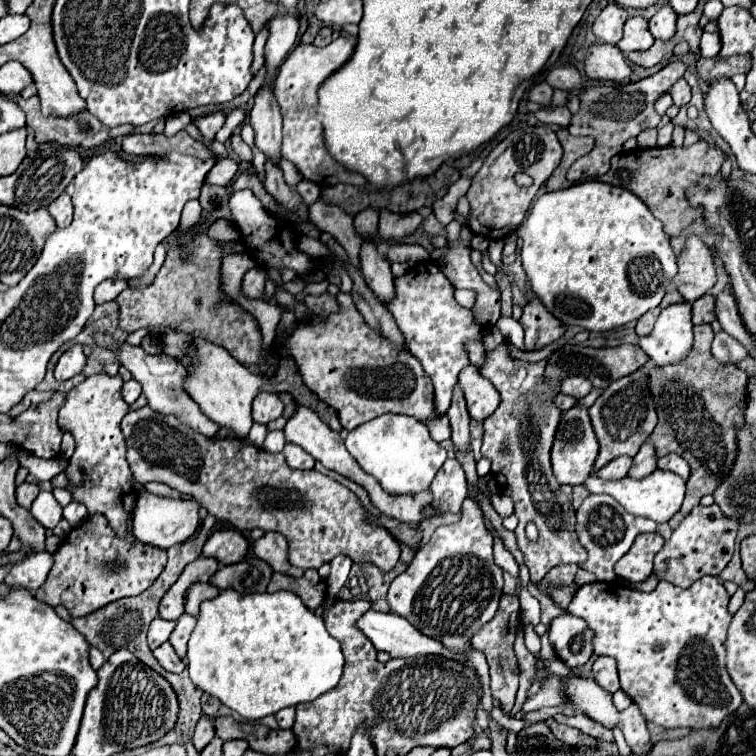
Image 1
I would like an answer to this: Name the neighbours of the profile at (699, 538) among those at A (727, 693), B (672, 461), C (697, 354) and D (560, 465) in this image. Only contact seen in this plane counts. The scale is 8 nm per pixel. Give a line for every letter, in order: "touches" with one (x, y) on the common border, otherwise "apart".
A: touches (689, 585)
B: apart
C: touches (684, 516)
D: apart

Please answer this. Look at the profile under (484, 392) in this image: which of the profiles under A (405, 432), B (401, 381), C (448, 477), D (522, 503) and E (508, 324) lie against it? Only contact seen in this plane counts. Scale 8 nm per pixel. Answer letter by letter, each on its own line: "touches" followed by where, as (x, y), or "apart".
A: apart
B: apart
C: apart
D: touches (496, 391)
E: apart

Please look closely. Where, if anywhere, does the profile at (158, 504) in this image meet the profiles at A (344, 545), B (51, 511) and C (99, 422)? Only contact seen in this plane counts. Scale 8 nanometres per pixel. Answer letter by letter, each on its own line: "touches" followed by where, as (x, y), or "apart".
A: touches (197, 500)
B: apart
C: touches (135, 505)

